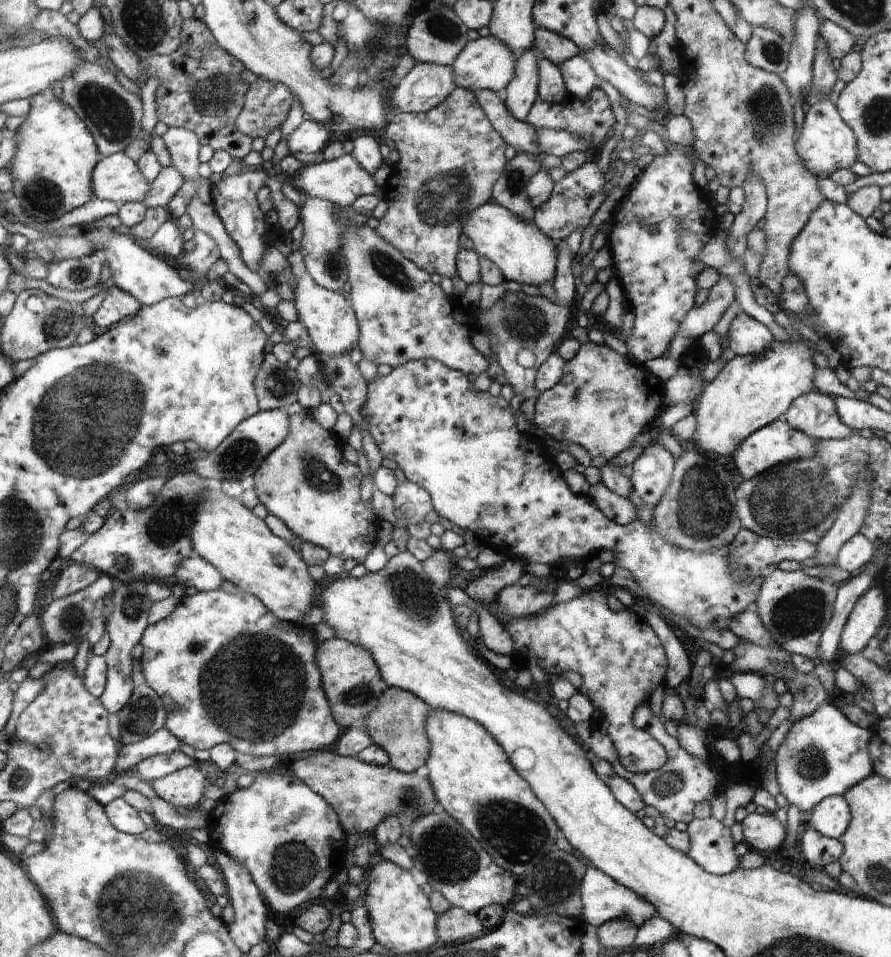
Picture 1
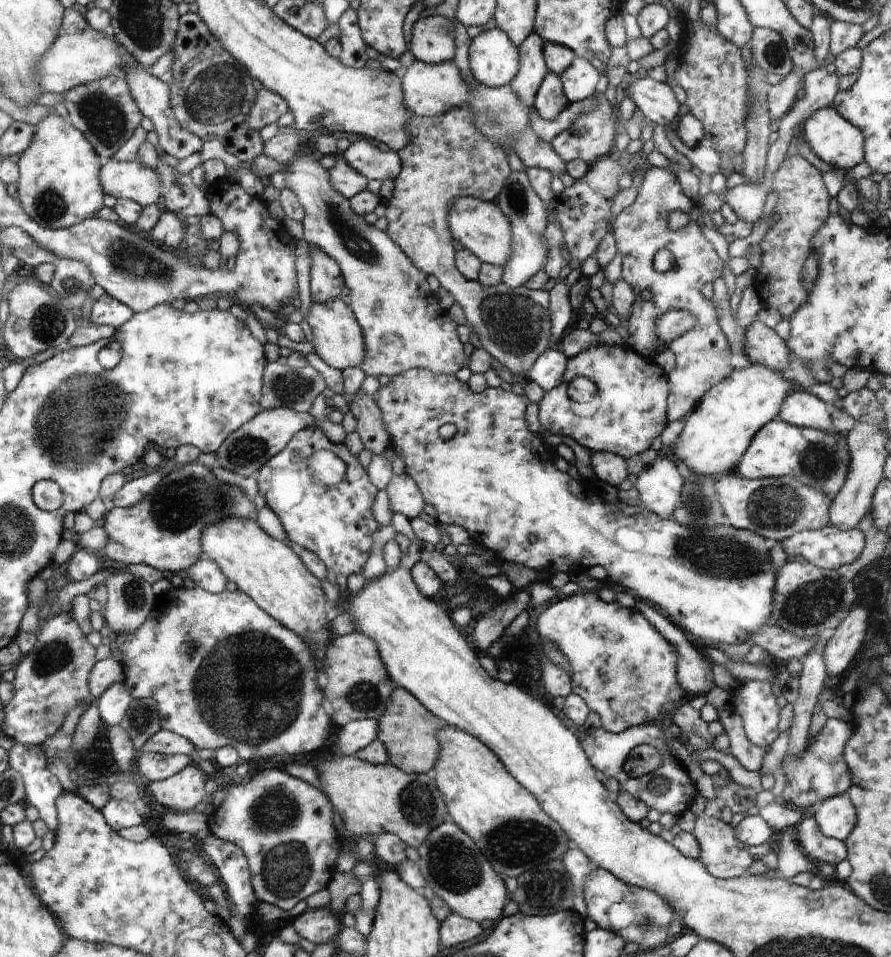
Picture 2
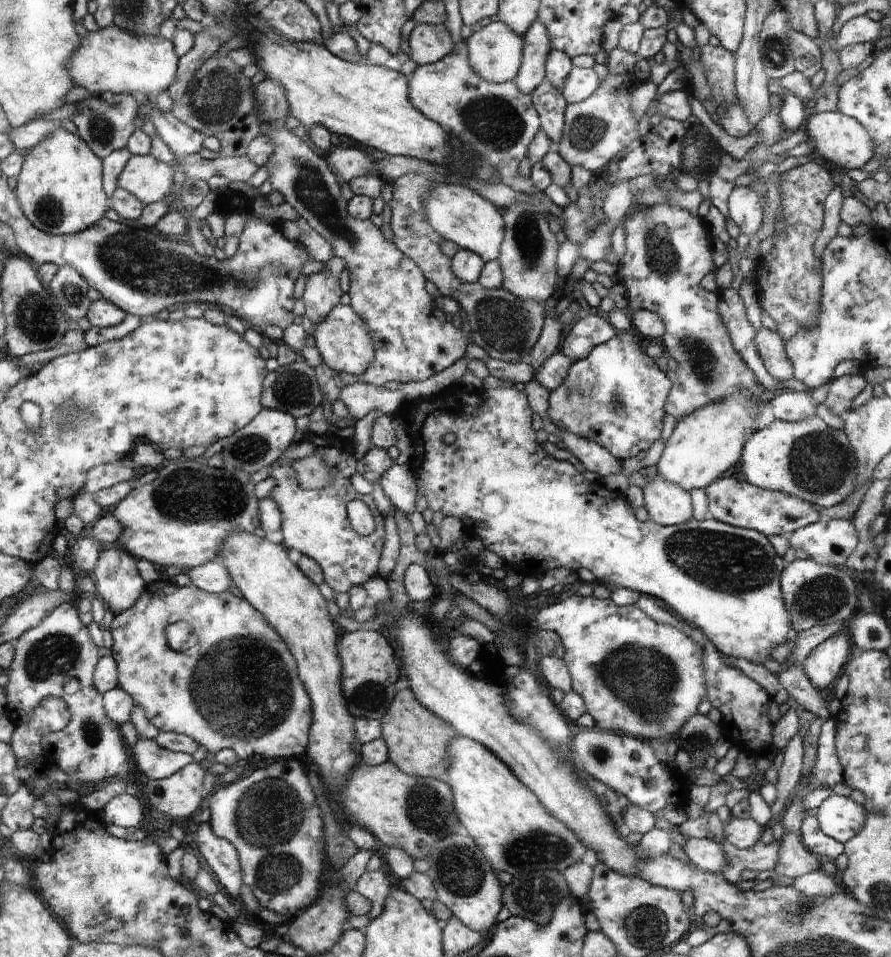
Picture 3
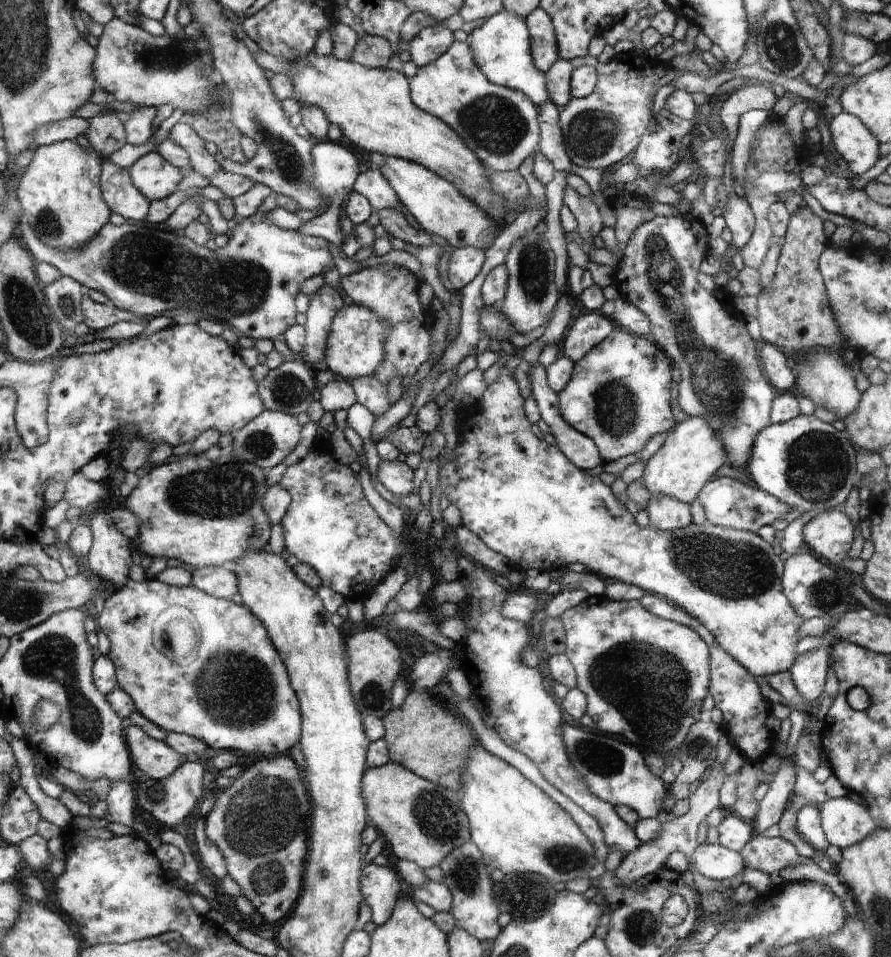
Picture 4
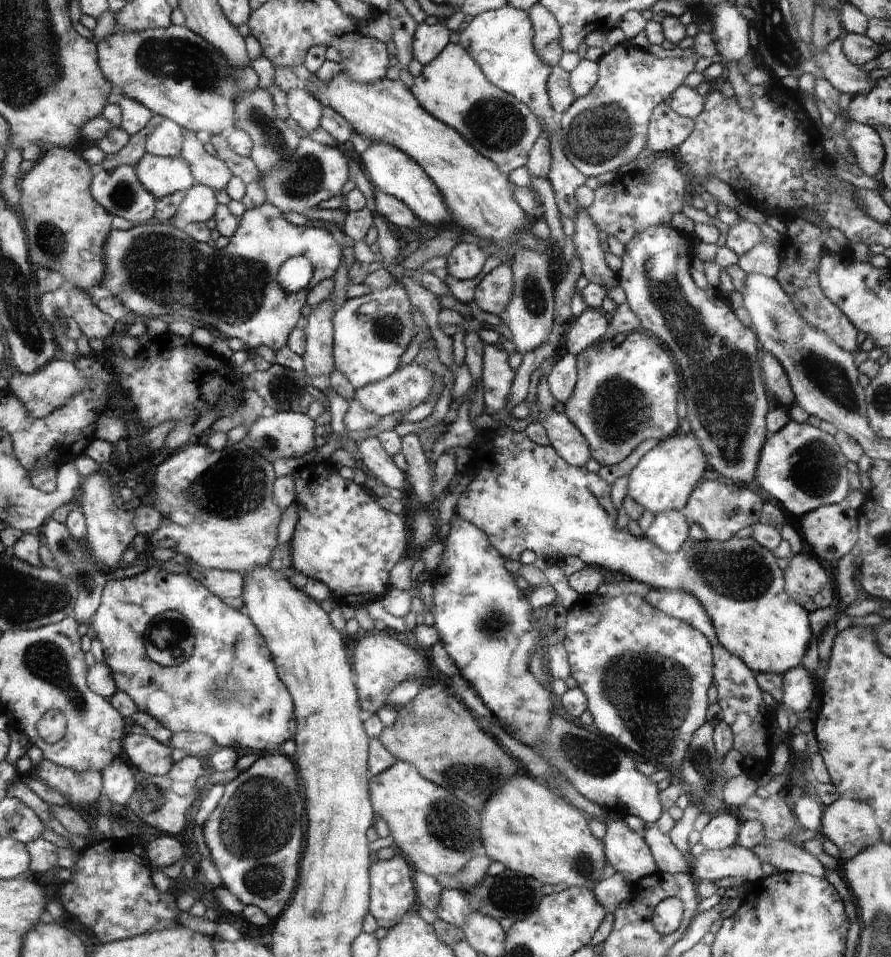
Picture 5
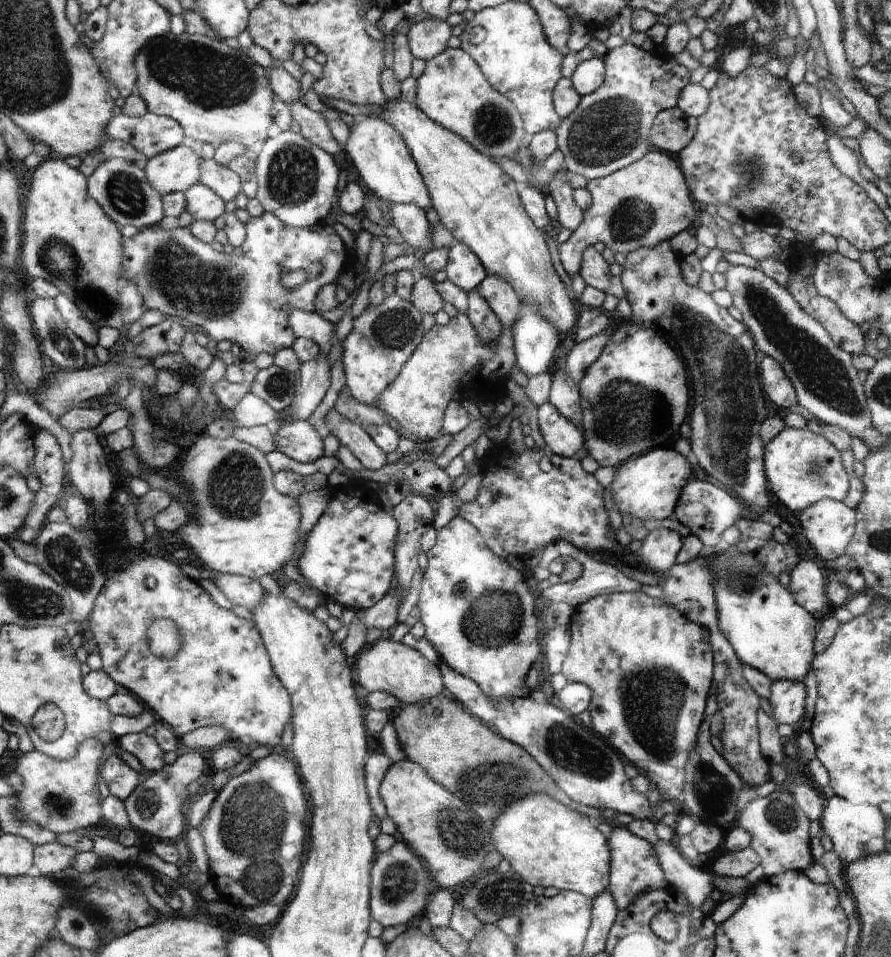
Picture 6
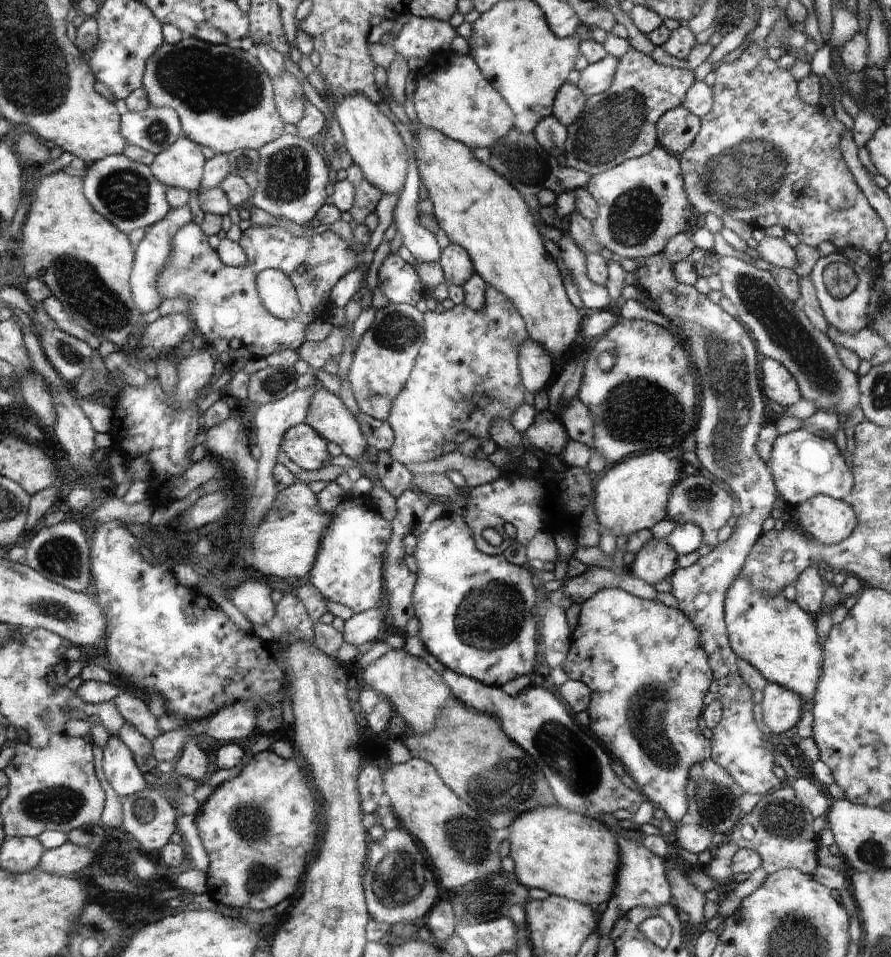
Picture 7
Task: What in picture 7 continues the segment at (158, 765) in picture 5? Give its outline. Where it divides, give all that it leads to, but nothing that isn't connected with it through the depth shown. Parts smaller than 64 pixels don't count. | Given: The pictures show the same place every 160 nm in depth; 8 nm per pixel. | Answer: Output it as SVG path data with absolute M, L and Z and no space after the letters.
M125 722L118 731L117 737L129 746L136 766L144 772L156 770L157 758L153 755L153 743L132 723Z

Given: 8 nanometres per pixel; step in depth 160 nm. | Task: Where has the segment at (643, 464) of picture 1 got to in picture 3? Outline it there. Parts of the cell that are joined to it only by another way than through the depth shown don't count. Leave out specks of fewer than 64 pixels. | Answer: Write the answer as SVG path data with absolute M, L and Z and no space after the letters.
M662 476L654 477L644 488L644 508L661 526L678 526L690 520L693 504L684 488L668 482Z

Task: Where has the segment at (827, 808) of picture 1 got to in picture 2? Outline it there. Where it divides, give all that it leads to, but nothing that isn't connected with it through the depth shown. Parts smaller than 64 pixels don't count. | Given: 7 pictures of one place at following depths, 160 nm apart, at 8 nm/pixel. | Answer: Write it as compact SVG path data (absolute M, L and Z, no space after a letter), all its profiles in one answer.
M845 794L824 800L813 818L824 836L843 842L856 826L857 813Z

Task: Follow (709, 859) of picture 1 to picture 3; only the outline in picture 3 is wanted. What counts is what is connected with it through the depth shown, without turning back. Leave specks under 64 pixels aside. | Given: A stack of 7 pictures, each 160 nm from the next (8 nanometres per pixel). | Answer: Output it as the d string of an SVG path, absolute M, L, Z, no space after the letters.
M722 836L722 850L726 854L728 866L722 870L722 877L732 884L737 884L741 880L744 870L752 870L758 873L772 870L778 864L780 856L779 842L772 841L769 844L758 842L757 845L748 849L738 849L728 843L725 836Z

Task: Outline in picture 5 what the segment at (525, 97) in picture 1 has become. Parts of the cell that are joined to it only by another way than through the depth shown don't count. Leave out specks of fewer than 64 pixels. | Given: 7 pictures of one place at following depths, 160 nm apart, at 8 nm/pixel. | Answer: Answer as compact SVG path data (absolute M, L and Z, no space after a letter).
M540 2L534 5L528 14L535 30L534 44L537 54L551 68L558 65L564 51L561 46L560 23L554 14Z

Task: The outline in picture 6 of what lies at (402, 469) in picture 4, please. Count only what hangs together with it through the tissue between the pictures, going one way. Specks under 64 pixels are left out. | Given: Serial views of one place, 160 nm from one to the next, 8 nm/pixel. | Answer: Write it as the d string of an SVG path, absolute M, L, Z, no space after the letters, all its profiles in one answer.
M336 410L330 411L326 420L325 432L332 433L360 460L364 468L378 470L389 462L388 454L358 423L350 422Z

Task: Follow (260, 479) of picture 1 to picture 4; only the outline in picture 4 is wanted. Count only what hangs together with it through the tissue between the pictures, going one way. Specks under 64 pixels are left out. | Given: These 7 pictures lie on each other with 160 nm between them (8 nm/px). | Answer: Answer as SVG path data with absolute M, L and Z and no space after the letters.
M318 442L299 462L287 466L277 484L285 488L291 496L288 512L282 517L285 547L301 563L311 566L321 578L321 584L330 590L364 602L380 580L392 570L394 560L398 558L403 536L390 528L373 506L370 506L352 469L340 464L330 451L328 442Z

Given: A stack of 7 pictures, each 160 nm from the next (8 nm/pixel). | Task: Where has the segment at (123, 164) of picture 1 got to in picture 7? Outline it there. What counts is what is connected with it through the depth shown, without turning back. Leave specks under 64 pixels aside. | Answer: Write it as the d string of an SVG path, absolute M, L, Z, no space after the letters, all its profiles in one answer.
M180 136L176 142L155 155L150 168L166 189L197 190L204 180L204 154L191 138Z

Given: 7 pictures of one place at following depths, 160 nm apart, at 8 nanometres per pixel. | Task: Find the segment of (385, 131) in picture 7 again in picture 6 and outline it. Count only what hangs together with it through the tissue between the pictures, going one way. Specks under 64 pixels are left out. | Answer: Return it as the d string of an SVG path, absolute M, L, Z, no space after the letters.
M376 115L361 116L356 117L350 130L344 152L352 159L364 187L370 188L381 201L415 204L426 212L433 207L420 168L405 140L392 125Z

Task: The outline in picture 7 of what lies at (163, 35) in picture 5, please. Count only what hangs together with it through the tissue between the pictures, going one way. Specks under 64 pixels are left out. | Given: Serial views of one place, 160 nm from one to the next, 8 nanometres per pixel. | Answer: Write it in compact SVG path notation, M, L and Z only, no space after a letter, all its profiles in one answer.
M188 36L176 44L164 42L145 66L143 87L149 104L154 108L170 107L176 111L181 122L182 136L191 138L199 145L208 146L215 154L246 149L259 151L283 133L284 119L277 109L273 79L263 69L253 50L210 45L202 39Z

